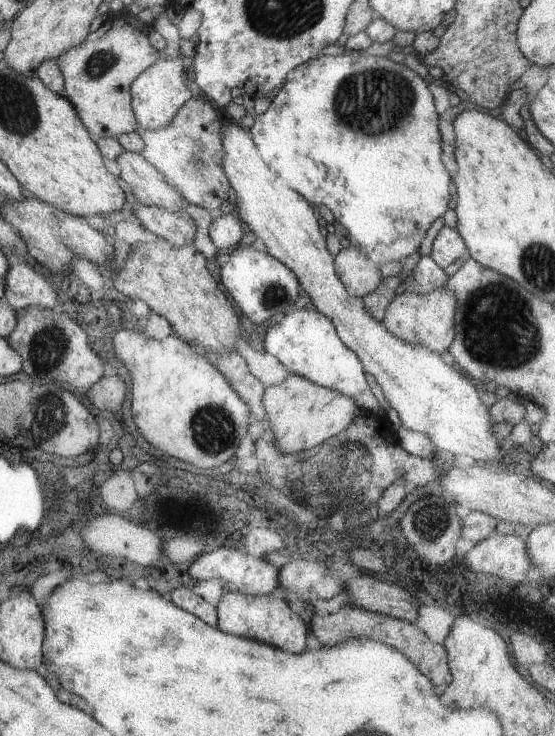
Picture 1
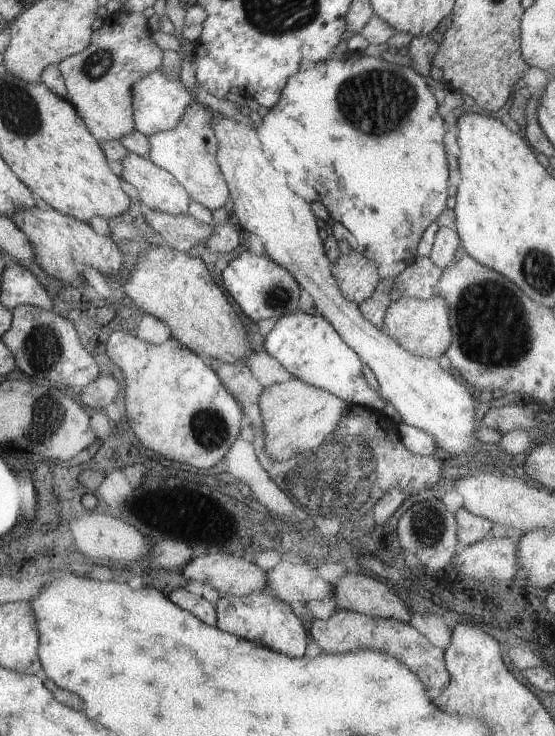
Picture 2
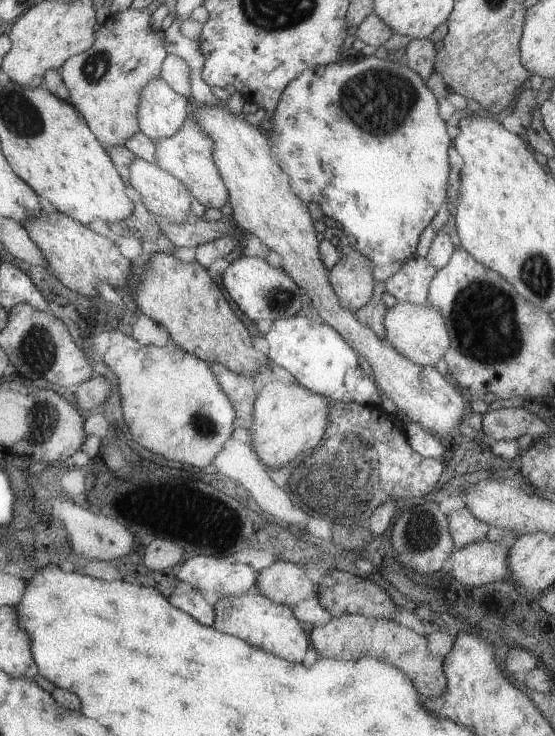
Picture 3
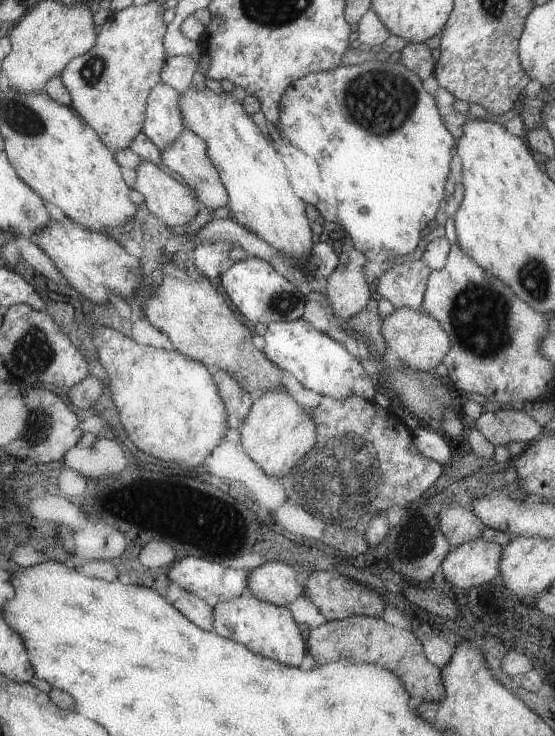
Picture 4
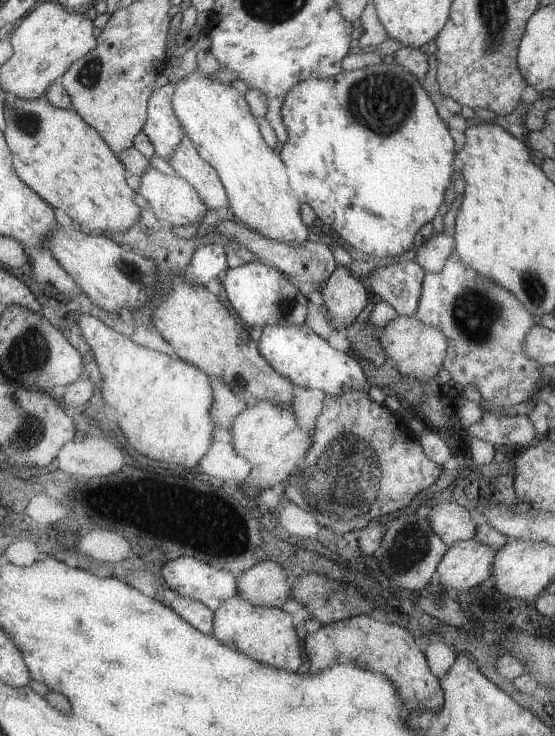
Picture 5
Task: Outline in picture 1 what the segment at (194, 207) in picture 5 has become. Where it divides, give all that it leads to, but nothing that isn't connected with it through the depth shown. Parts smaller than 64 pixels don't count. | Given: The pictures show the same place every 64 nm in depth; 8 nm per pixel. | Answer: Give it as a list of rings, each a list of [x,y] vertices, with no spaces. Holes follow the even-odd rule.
[[[124,150],[114,160],[120,168],[118,176],[131,187],[135,200],[141,205],[159,207],[174,213],[187,204],[177,190],[166,183],[161,172],[140,154]]]

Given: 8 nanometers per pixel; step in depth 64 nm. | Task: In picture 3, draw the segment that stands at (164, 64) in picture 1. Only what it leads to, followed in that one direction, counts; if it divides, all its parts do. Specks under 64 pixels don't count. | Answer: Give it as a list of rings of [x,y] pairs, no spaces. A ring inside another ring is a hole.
[[[160,76],[149,79],[138,100],[138,130],[152,141],[175,134],[185,123],[189,100],[175,92]]]

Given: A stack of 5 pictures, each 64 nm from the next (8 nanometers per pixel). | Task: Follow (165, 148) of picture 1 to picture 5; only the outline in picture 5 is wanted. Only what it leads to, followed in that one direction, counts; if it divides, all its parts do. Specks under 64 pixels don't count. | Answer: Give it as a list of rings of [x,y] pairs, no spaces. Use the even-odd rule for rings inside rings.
[[[184,135],[177,146],[169,152],[166,161],[183,178],[203,202],[206,209],[228,209],[228,199],[217,172],[199,157],[195,144]]]

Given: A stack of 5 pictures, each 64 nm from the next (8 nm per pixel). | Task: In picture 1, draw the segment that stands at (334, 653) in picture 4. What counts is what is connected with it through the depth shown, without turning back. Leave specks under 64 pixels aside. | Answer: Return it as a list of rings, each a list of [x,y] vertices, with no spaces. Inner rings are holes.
[[[345,604],[337,612],[325,616],[311,615],[309,626],[312,634],[316,636],[321,645],[332,647],[353,637],[373,639],[405,655],[405,658],[408,658],[409,662],[412,662],[417,670],[432,682],[433,686],[448,684],[451,680],[445,647],[434,645],[426,634],[404,620]]]

